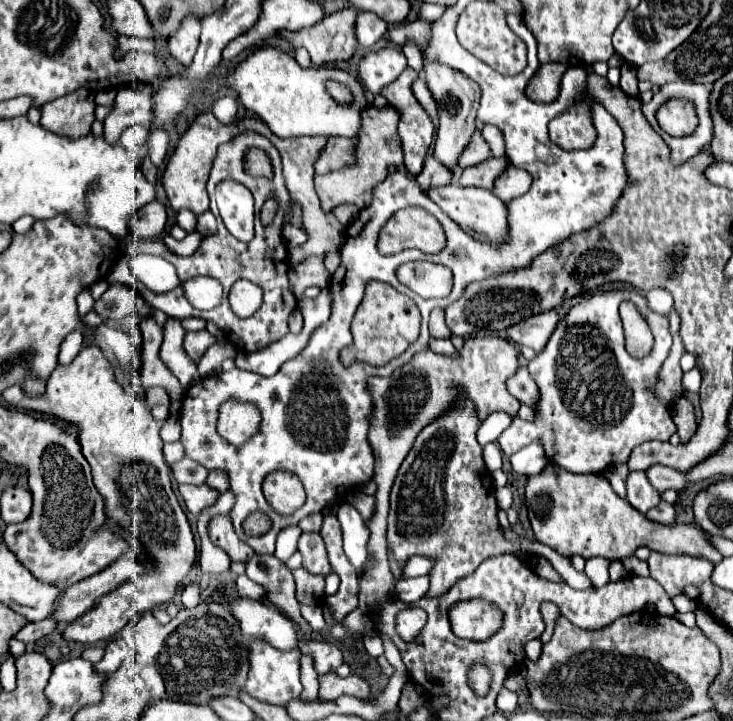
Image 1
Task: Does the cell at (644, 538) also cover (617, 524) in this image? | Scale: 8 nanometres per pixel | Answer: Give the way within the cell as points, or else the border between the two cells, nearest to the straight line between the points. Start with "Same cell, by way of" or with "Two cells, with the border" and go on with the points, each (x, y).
Same cell, by way of (641, 532)

